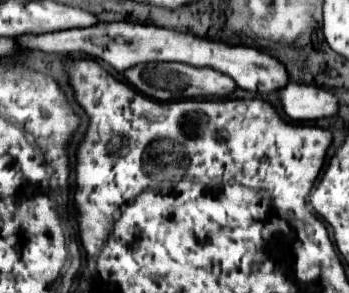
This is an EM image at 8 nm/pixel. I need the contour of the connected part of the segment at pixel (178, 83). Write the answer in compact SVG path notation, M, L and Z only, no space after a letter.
M149 62L139 64L123 72L125 80L133 84L139 92L157 98L157 100L185 100L185 98L199 98L199 96L229 96L237 90L233 86L233 78L225 76L223 72L211 68L193 68L181 62Z

